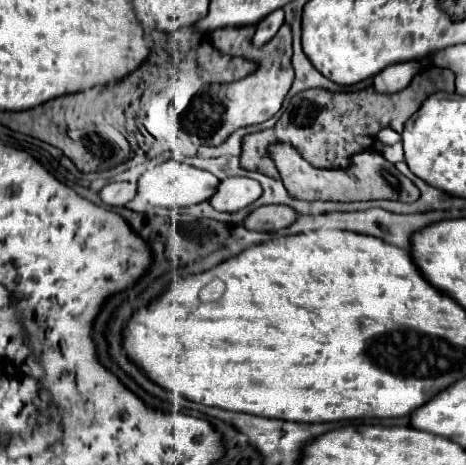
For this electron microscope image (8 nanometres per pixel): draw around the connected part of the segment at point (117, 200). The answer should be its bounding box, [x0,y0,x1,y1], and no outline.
[99,183,137,207]

